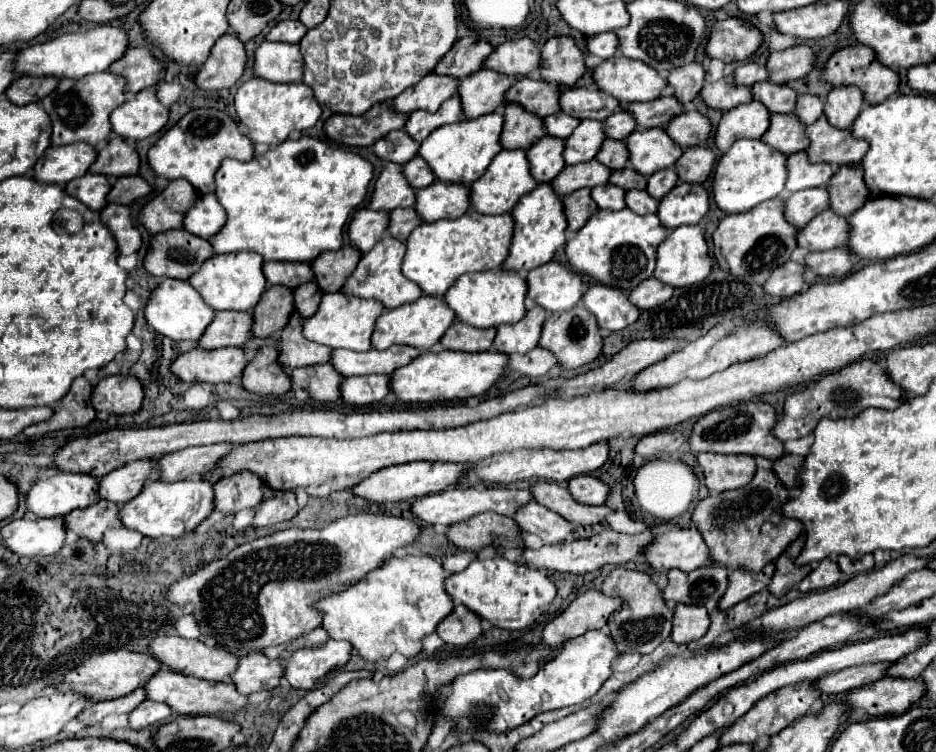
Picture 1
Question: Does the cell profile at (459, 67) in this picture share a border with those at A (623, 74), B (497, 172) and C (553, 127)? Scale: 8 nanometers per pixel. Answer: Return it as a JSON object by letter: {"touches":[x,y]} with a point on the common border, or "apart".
{"A":"apart","B":"apart","C":"apart"}

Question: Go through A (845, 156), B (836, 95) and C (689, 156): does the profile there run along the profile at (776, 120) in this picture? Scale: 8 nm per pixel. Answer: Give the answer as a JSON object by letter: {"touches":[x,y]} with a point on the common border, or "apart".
{"A":{"touches":[807,138]},"B":"apart","C":"apart"}

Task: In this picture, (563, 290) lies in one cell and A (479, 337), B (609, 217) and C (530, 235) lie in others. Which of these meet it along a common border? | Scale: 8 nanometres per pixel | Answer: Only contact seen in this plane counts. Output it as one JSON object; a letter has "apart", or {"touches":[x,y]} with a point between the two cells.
{"A":"apart","B":{"touches":[573,270]},"C":{"touches":[538,265]}}

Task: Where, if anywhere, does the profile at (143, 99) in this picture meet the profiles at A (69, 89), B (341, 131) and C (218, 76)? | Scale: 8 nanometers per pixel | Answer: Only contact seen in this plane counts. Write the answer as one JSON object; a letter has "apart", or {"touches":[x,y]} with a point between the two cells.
{"A":{"touches":[112,111]},"B":"apart","C":"apart"}

